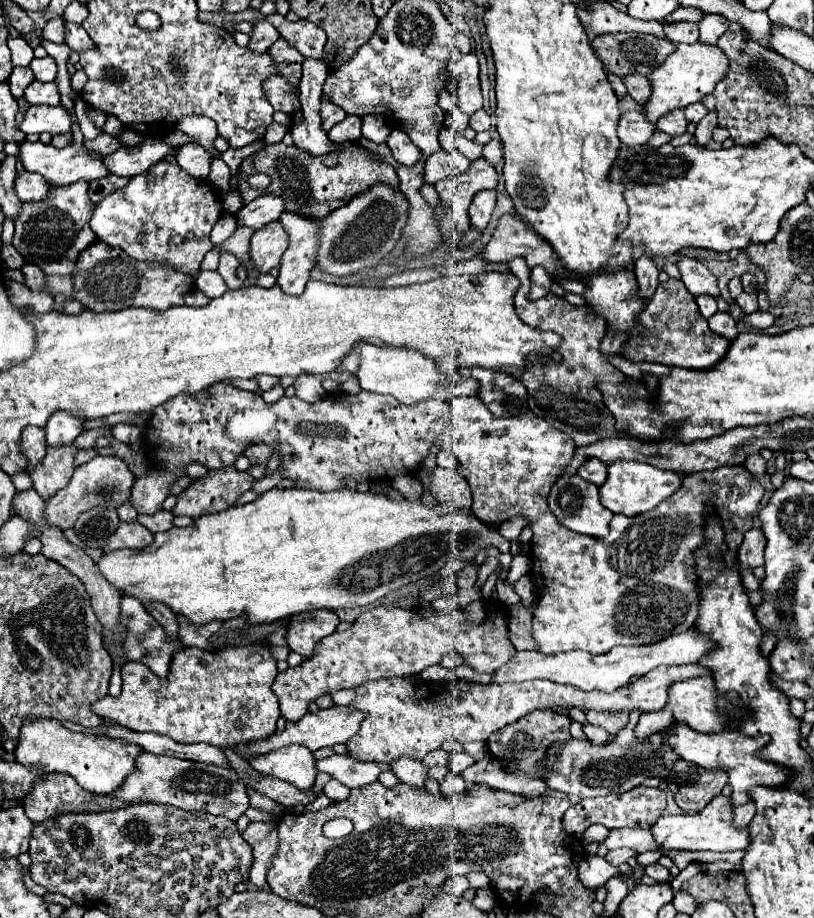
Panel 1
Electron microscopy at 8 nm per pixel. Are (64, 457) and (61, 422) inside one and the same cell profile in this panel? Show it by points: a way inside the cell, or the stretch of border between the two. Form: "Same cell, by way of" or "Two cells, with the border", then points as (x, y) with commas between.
Two cells, with the border (47, 446), (53, 448), (60, 448), (64, 445), (71, 445)

